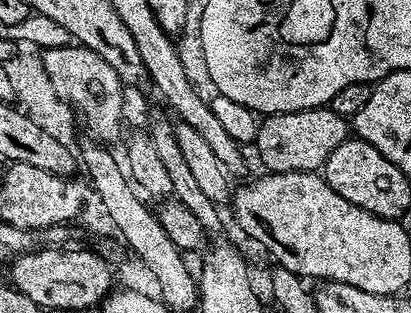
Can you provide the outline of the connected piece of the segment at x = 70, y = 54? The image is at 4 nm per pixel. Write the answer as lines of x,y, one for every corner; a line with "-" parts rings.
82,45
46,48
40,55
40,66
46,71
60,102
83,111
88,136
92,140
112,145
121,135
121,119
125,117
125,89
119,74
103,58

